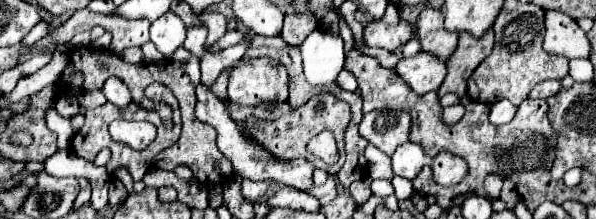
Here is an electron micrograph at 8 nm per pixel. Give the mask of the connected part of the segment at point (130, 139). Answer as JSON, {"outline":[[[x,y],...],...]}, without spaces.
{"outline":[[[112,121],[110,135],[120,143],[142,150],[156,137],[156,127],[148,121]]]}

